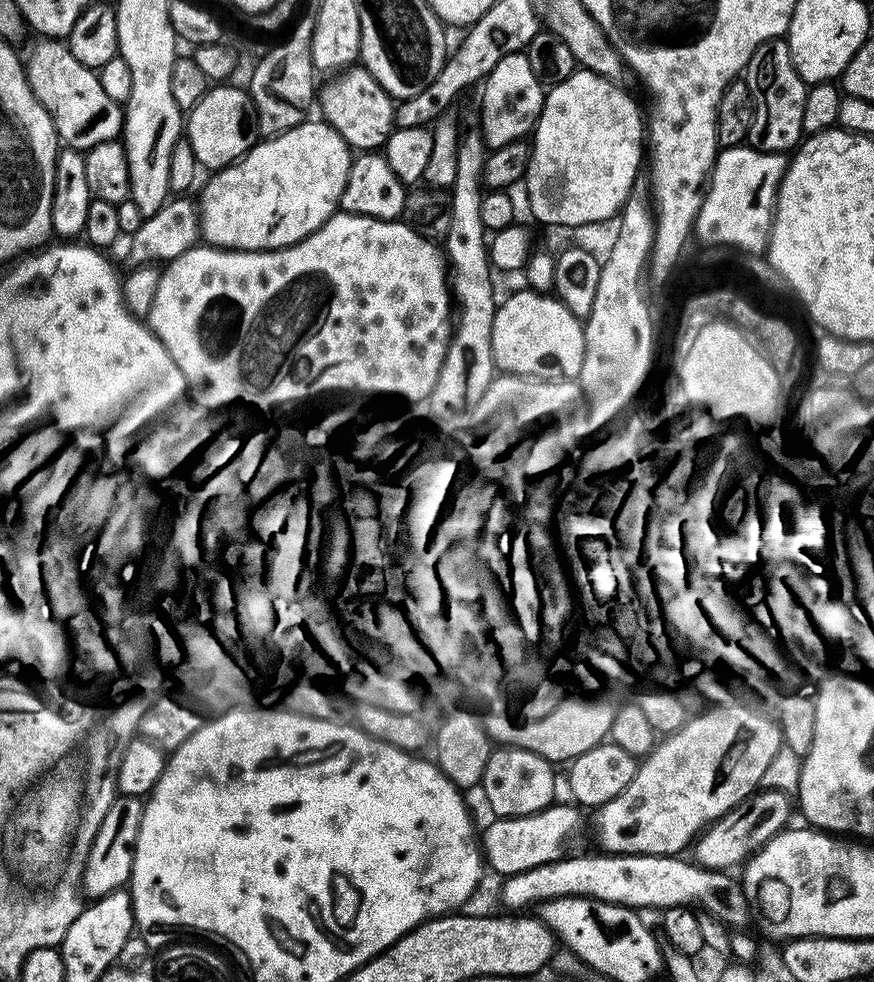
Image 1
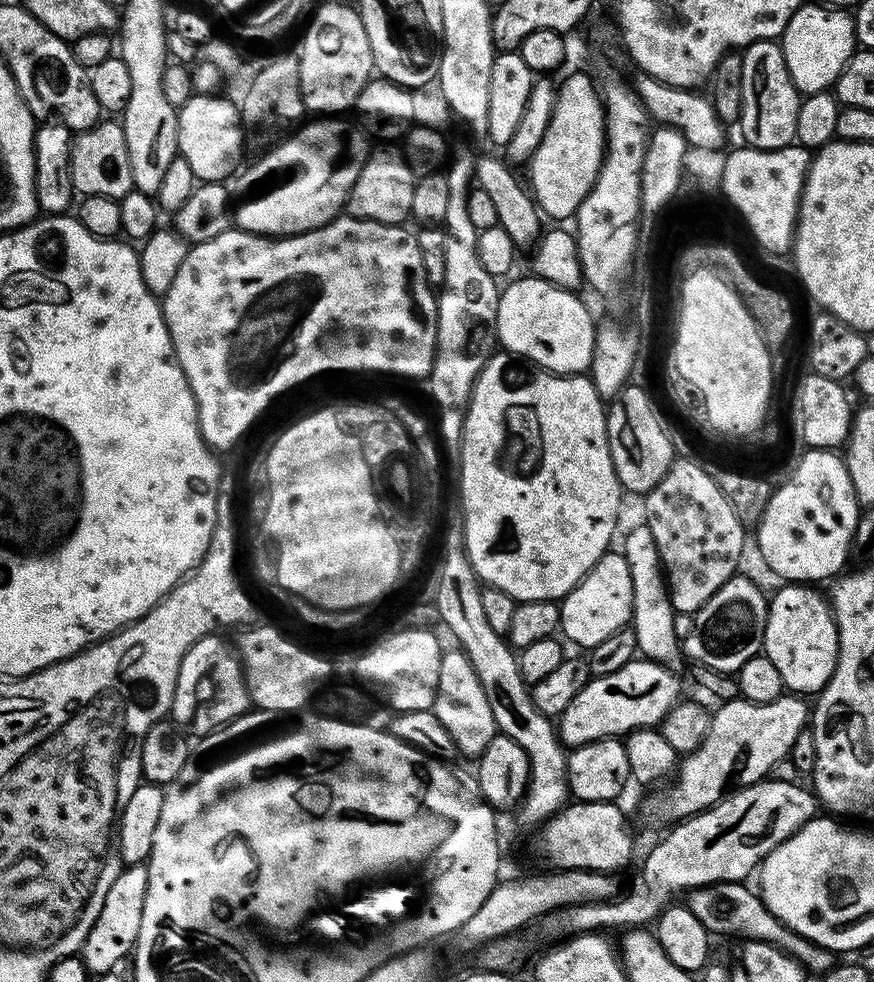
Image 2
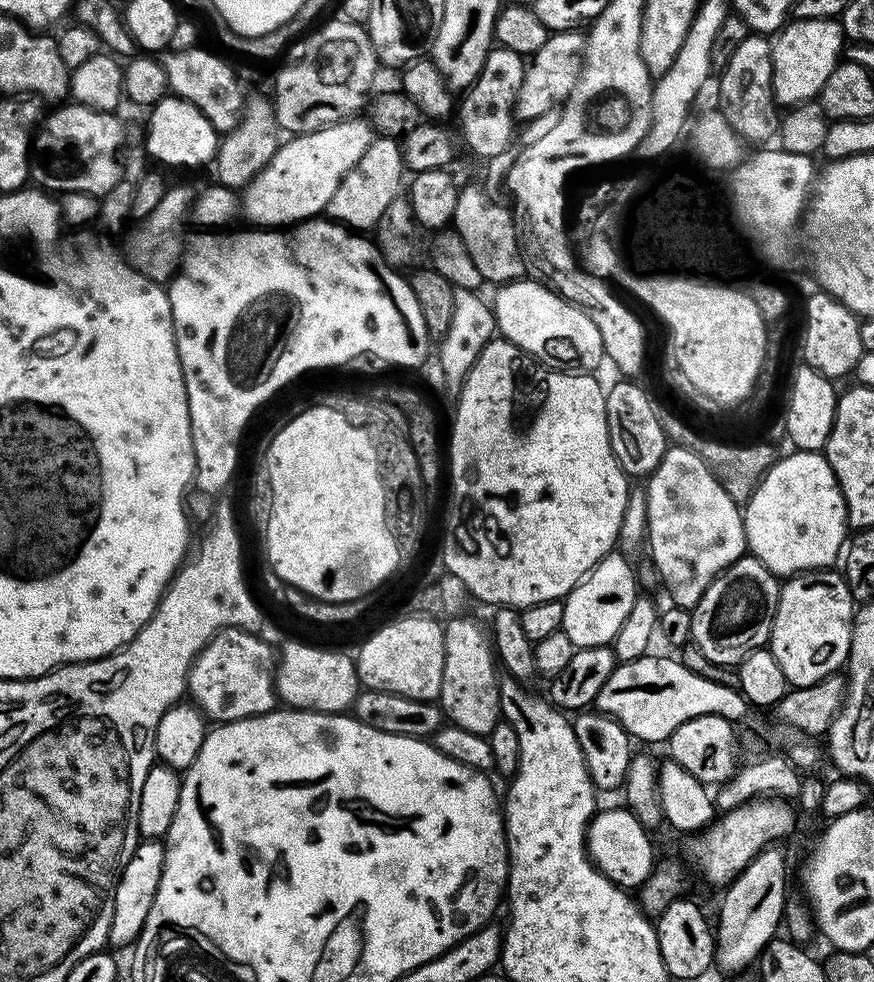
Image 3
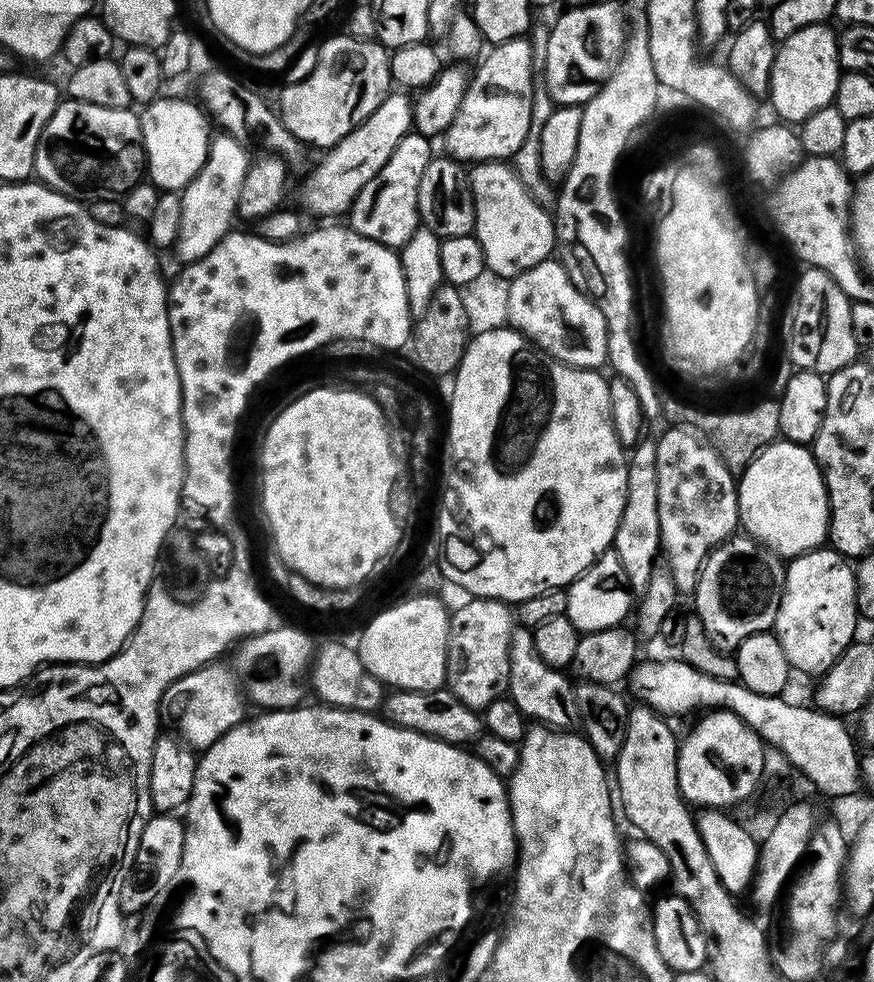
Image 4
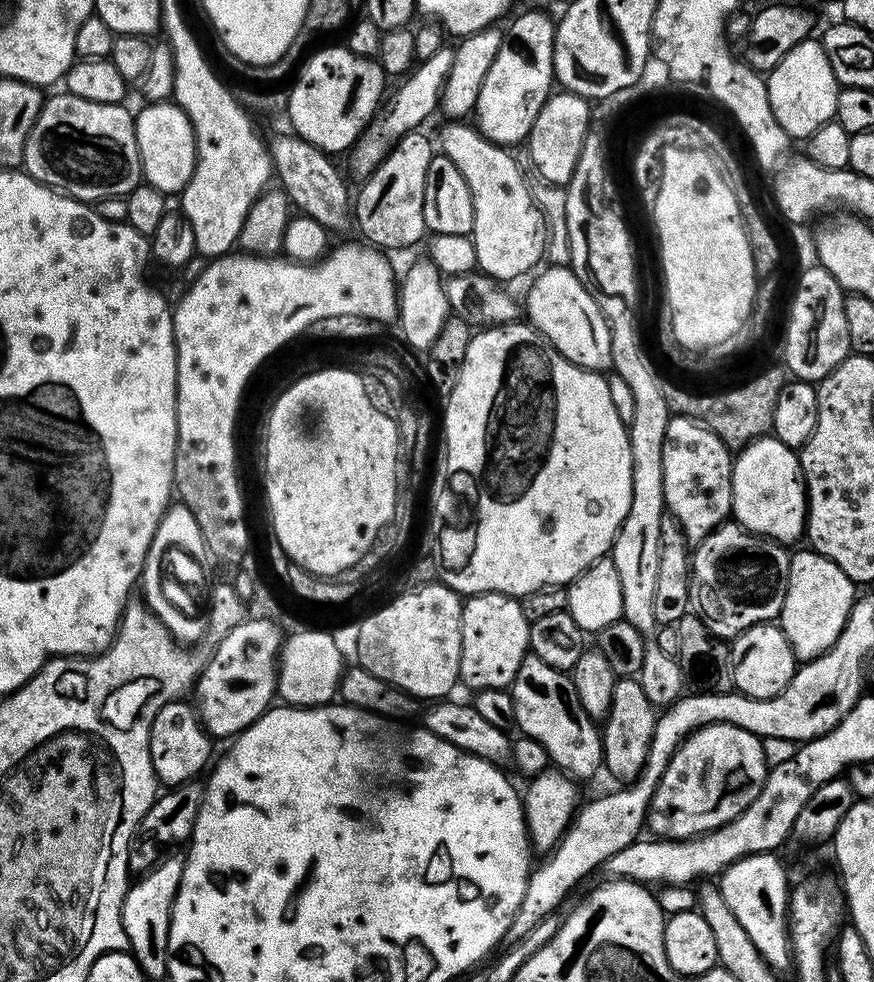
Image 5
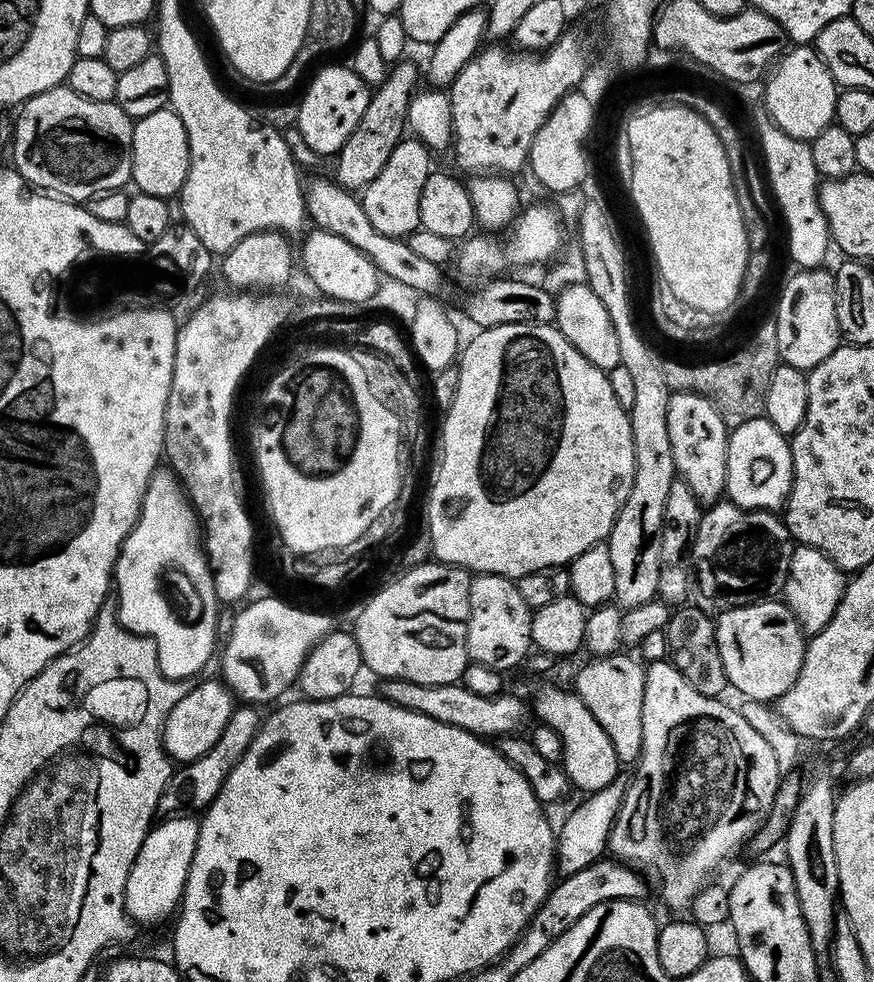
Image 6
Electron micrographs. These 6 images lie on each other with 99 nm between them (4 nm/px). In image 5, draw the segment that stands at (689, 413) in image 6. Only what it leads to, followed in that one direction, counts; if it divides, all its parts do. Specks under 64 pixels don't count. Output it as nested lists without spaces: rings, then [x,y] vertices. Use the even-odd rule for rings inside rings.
[[[669,415],[666,438],[662,438],[662,490],[667,515],[672,516],[688,542],[702,542],[732,516],[733,453],[710,429],[691,416]]]

